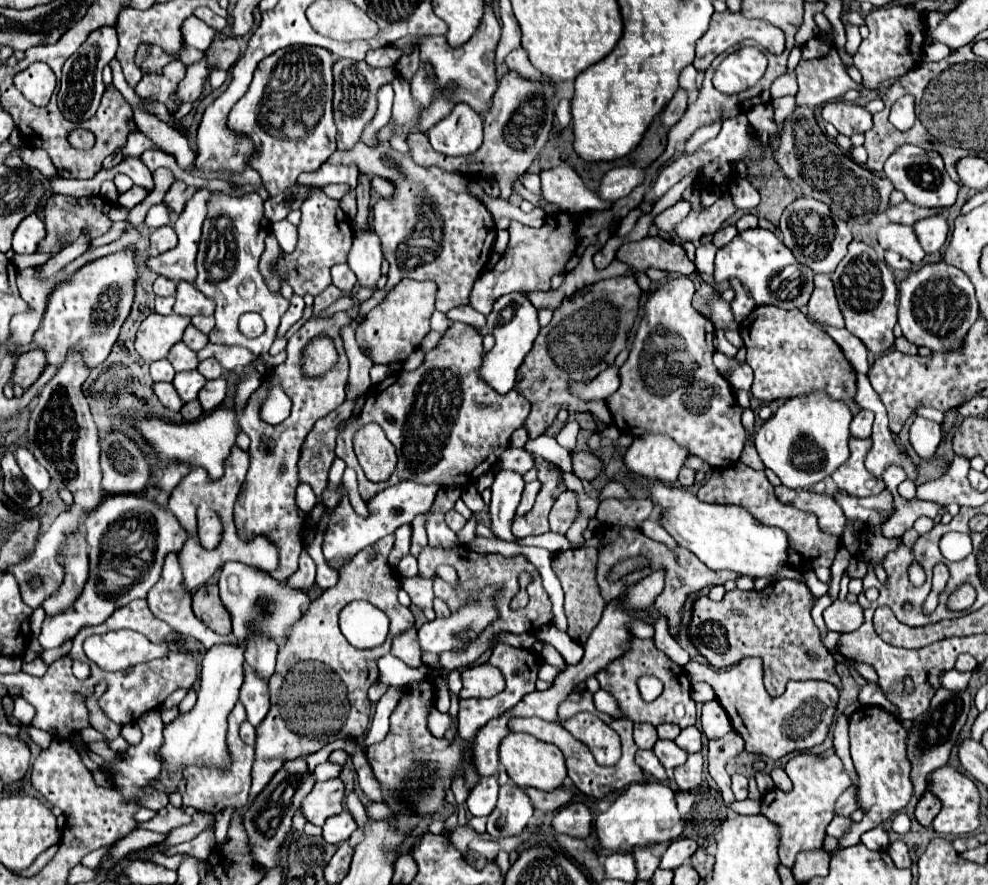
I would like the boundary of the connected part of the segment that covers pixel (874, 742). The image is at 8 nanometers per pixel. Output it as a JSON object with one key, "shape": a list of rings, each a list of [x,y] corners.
{"shape":[[[875,705],[859,707],[849,717],[849,739],[851,739],[851,757],[859,775],[859,807],[865,811],[861,823],[853,825],[849,833],[839,839],[839,847],[851,847],[859,843],[861,833],[873,829],[881,821],[897,815],[913,793],[909,779],[911,761],[907,759],[907,731],[903,725],[891,725],[891,715],[885,709]]]}

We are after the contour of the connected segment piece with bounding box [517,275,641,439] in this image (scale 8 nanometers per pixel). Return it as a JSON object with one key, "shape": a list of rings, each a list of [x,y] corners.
{"shape":[[[635,275],[597,281],[585,287],[581,293],[575,293],[573,297],[563,301],[561,307],[553,313],[551,323],[539,331],[533,349],[517,371],[521,379],[519,389],[531,403],[531,413],[525,421],[531,439],[545,433],[545,429],[555,421],[559,409],[567,409],[569,415],[575,415],[579,411],[591,411],[605,425],[613,423],[613,417],[603,401],[571,401],[567,381],[591,381],[601,371],[613,365],[615,357],[627,345],[629,331],[639,311],[639,299],[641,287],[637,285]]]}

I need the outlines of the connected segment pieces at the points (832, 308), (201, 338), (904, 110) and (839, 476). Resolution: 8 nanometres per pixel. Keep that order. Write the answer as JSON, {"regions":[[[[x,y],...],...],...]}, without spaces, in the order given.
{"regions":[[[[815,275],[815,289],[807,303],[807,313],[817,325],[843,327],[843,315],[839,311],[829,275]]],[[[189,325],[187,329],[185,329],[185,333],[183,333],[183,339],[181,339],[189,349],[193,349],[193,351],[199,351],[199,349],[203,349],[205,345],[207,345],[207,335],[203,335],[199,329],[195,329],[193,325]]],[[[906,95],[891,107],[889,121],[900,131],[907,131],[913,127],[916,119],[914,103],[914,97]]],[[[849,439],[851,457],[847,463],[843,463],[843,467],[839,467],[831,475],[831,479],[841,491],[855,497],[871,497],[871,495],[879,495],[885,489],[885,483],[875,479],[871,473],[867,473],[863,465],[869,447],[871,447],[871,439]]]]}

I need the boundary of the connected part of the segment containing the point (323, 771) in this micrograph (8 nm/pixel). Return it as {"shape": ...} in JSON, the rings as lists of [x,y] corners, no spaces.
{"shape":[[[327,761],[327,763],[315,767],[315,779],[317,779],[317,781],[325,781],[325,779],[339,777],[339,771],[341,771],[341,767],[333,767],[333,765]]]}

